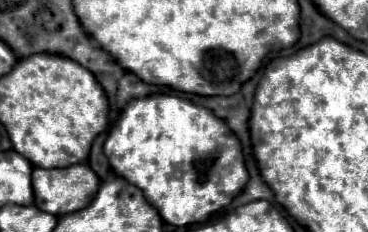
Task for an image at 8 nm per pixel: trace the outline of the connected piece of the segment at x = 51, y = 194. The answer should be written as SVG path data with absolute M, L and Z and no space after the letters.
M85 163L71 165L71 167L65 167L65 169L35 167L31 181L33 181L35 205L41 211L47 211L51 215L67 215L67 213L73 213L73 211L87 207L87 203L91 203L91 199L95 197L95 191L99 189L99 183L101 183L99 177L93 173L93 169Z

